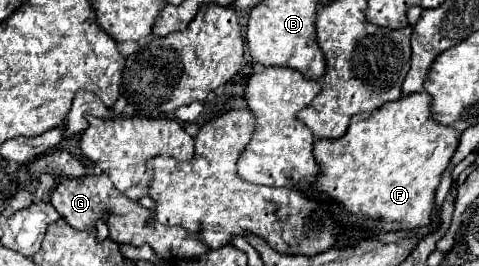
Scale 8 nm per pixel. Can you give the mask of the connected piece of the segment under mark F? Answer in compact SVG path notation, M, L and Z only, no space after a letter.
M425 91L421 93L413 93L407 97L401 97L399 101L393 103L385 103L379 109L375 109L373 113L357 113L351 117L349 129L343 137L339 139L319 139L315 141L315 159L321 165L321 173L319 177L315 177L312 188L315 194L324 196L334 203L334 214L346 228L368 229L374 233L399 231L399 229L415 229L415 227L425 227L431 223L431 211L435 207L435 189L441 183L441 177L445 173L445 169L451 163L451 157L455 153L459 145L459 133L455 129L449 129L447 125L437 125L437 121L433 121L433 113L429 113L429 95Z

